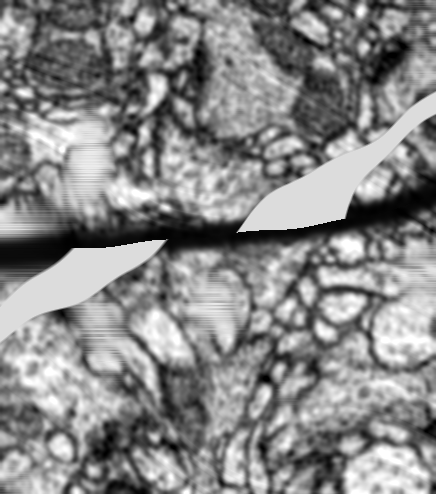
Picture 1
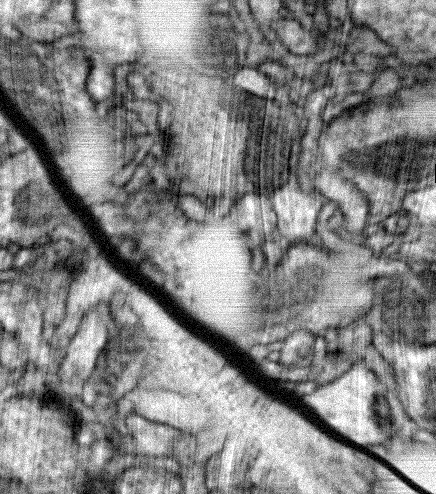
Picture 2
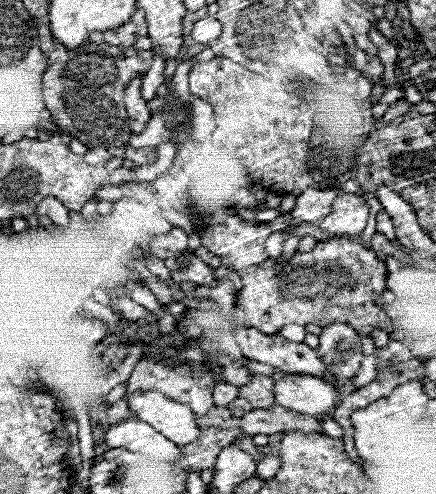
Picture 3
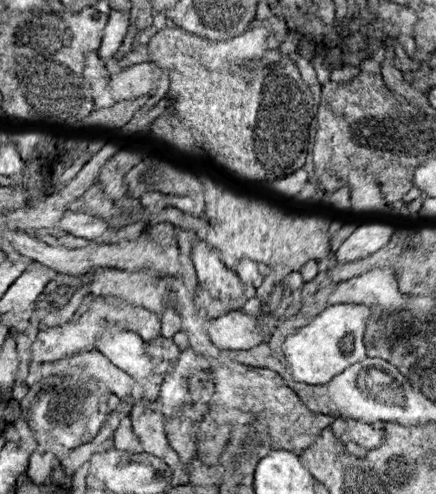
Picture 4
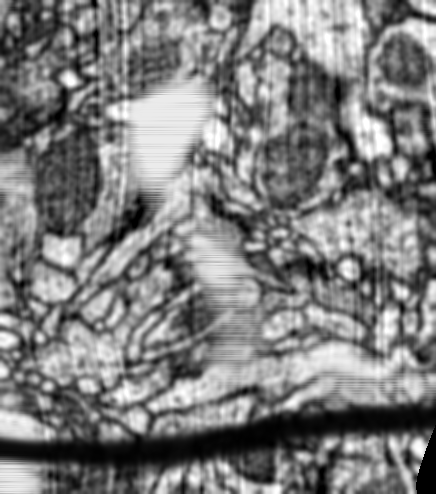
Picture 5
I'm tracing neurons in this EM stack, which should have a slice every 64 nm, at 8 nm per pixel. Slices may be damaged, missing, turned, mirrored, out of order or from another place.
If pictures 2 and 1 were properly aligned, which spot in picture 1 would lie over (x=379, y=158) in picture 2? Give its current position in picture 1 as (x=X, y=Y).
(x=434, y=124)

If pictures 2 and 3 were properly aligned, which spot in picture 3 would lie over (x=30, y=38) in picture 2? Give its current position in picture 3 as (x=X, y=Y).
(x=111, y=42)

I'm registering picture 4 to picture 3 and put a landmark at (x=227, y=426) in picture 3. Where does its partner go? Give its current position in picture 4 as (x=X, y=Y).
(x=168, y=358)

